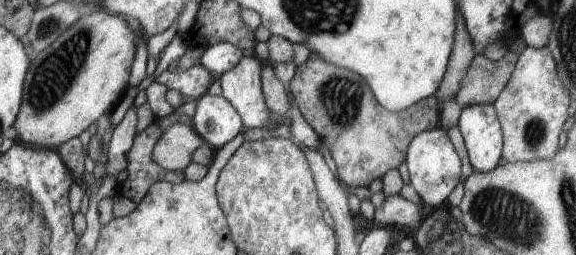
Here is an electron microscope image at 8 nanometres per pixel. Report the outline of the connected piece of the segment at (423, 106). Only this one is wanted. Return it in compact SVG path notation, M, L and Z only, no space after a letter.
M314 53L309 55L305 63L296 67L298 72L286 87L295 96L299 110L318 134L320 142L329 148L338 168L339 179L345 185L369 187L376 178L382 179L386 172L397 169L406 159L407 146L411 146L419 134L429 128L439 127L439 101L435 95L416 102L408 109L388 111L381 106L365 78L355 71L335 66Z

